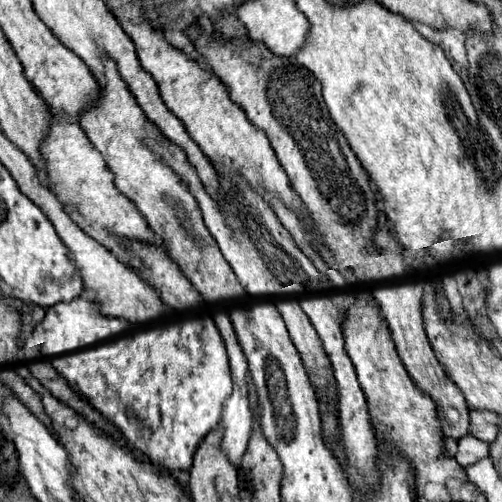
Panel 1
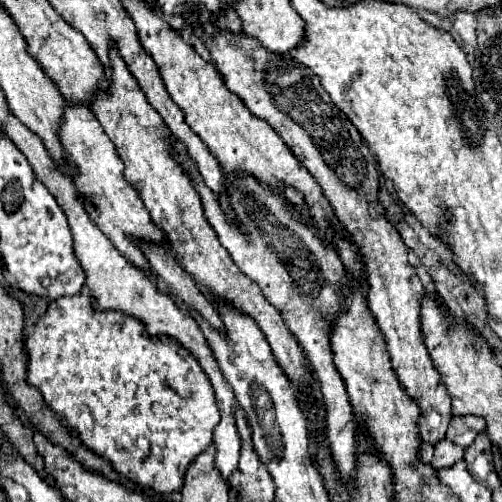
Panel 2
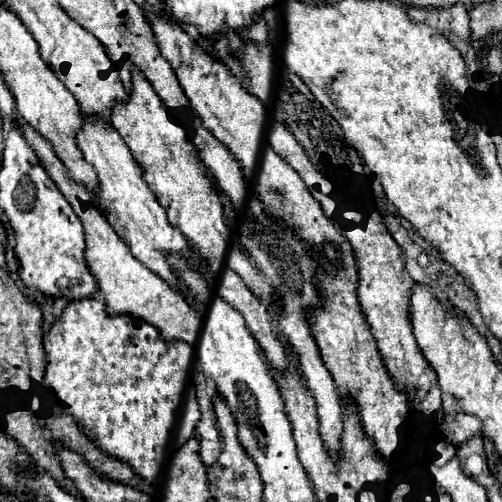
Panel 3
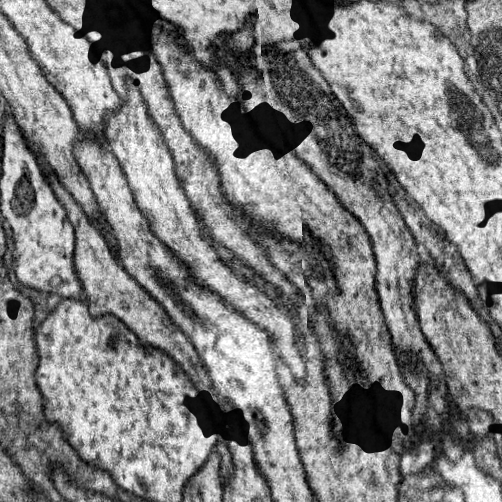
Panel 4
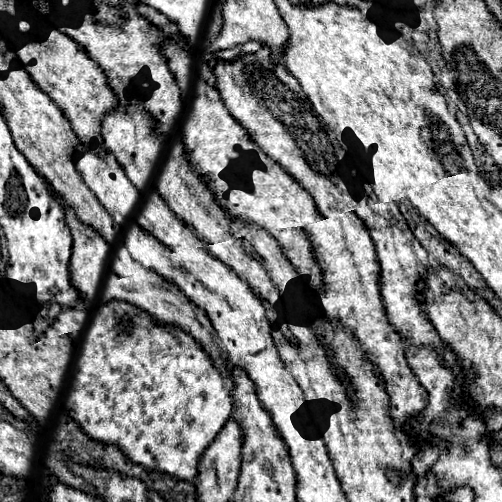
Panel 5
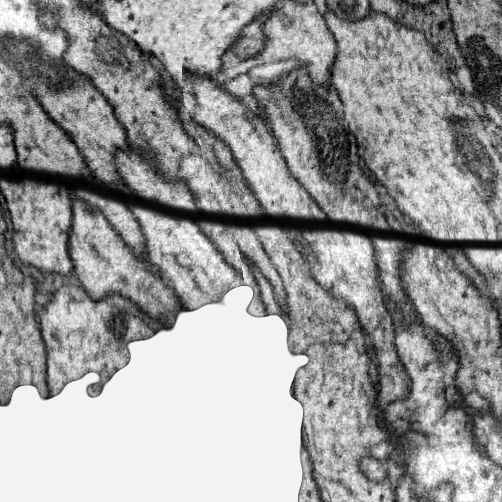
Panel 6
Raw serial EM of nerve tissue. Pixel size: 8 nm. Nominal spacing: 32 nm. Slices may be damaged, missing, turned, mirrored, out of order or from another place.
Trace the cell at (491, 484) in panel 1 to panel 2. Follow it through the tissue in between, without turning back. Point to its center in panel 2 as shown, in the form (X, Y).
(476, 501)

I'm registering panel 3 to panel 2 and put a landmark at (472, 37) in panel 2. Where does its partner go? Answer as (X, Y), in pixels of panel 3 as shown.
(466, 36)

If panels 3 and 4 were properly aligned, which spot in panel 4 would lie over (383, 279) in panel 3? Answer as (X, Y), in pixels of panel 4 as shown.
(395, 266)

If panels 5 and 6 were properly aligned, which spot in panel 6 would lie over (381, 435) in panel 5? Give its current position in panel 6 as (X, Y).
(362, 427)

